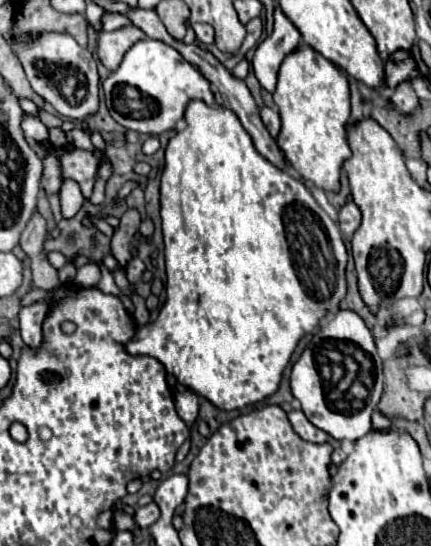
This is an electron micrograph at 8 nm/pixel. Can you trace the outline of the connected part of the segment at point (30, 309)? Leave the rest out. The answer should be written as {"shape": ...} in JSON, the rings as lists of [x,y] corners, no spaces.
{"shape":[[[35,302],[35,304],[23,306],[19,310],[21,338],[31,348],[37,348],[41,344],[41,322],[43,322],[43,316],[47,314],[47,310],[49,310],[49,306],[45,302]]]}

